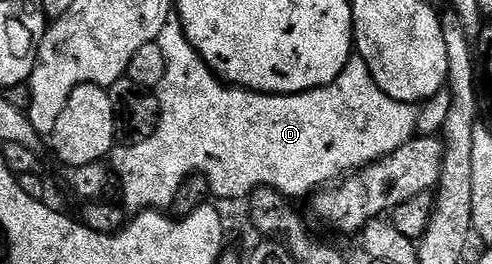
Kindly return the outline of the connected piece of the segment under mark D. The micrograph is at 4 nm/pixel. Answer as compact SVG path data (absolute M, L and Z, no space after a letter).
M179 16L167 19L157 43L165 63L162 81L154 91L159 101L159 121L146 139L132 147L117 146L110 155L113 176L122 191L127 212L169 208L180 185L193 175L200 175L207 181L209 194L214 199L243 200L260 187L269 187L285 197L311 196L335 184L341 177L377 163L417 134L421 108L415 103L403 103L387 96L375 84L370 69L359 57L349 59L346 69L324 87L297 95L261 95L258 91L245 91L216 78L190 45Z

